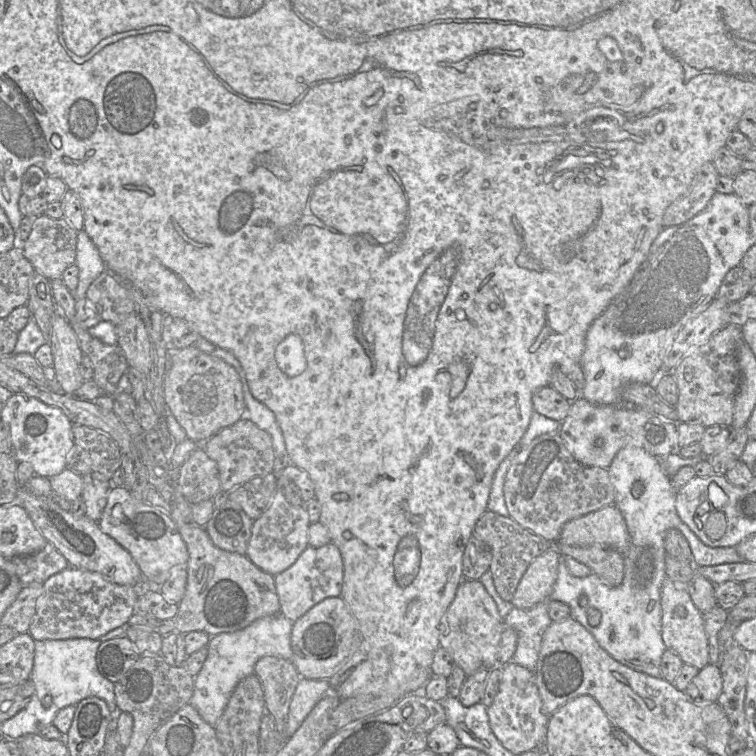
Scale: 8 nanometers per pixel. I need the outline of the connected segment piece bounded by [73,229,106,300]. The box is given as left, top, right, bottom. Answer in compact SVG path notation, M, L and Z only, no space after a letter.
M83 229L77 235L75 264L78 267L78 286L73 294L75 300L86 298L91 283L106 270L106 264L87 232Z

